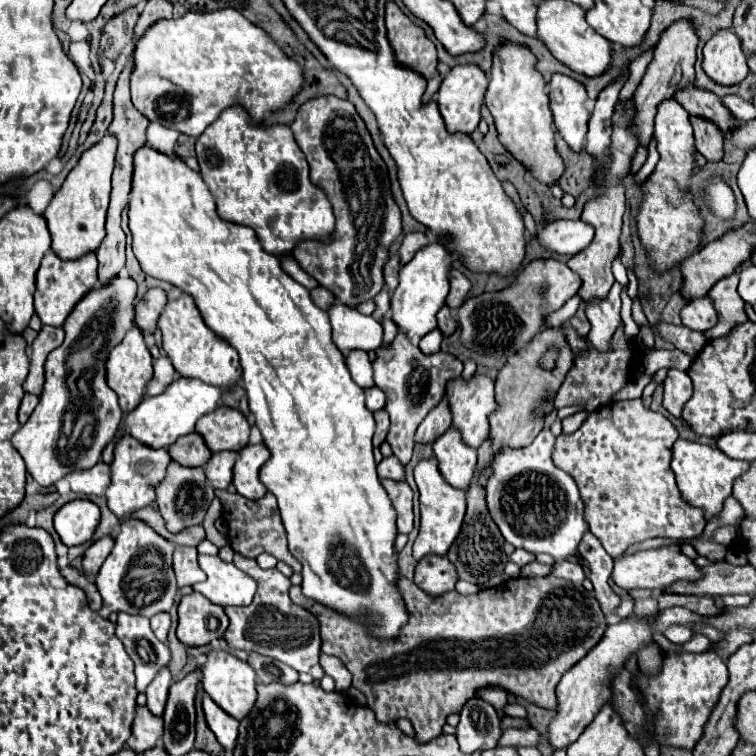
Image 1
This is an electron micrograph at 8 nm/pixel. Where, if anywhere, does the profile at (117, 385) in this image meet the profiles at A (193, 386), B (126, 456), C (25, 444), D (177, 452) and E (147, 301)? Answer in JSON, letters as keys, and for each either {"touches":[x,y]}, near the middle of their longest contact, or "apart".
{"A":{"touches":[146,389]},"B":"apart","C":{"touches":[105,372]},"D":"apart","E":{"touches":[139,329]}}

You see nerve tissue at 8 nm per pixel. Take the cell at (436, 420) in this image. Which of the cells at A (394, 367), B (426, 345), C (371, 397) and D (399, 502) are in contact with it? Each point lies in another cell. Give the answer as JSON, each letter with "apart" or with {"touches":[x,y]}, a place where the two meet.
{"A":{"touches":[426,415]},"B":"apart","C":"apart","D":"apart"}

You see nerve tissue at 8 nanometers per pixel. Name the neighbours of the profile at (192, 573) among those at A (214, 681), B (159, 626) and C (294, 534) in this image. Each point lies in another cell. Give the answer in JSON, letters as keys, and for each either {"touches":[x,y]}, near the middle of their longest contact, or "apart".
{"A":"apart","B":"apart","C":"apart"}

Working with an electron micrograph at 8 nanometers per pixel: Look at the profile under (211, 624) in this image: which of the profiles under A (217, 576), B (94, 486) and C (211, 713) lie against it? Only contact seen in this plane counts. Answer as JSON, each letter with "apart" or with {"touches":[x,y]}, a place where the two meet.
{"A":{"touches":[209,599]},"B":"apart","C":"apart"}

